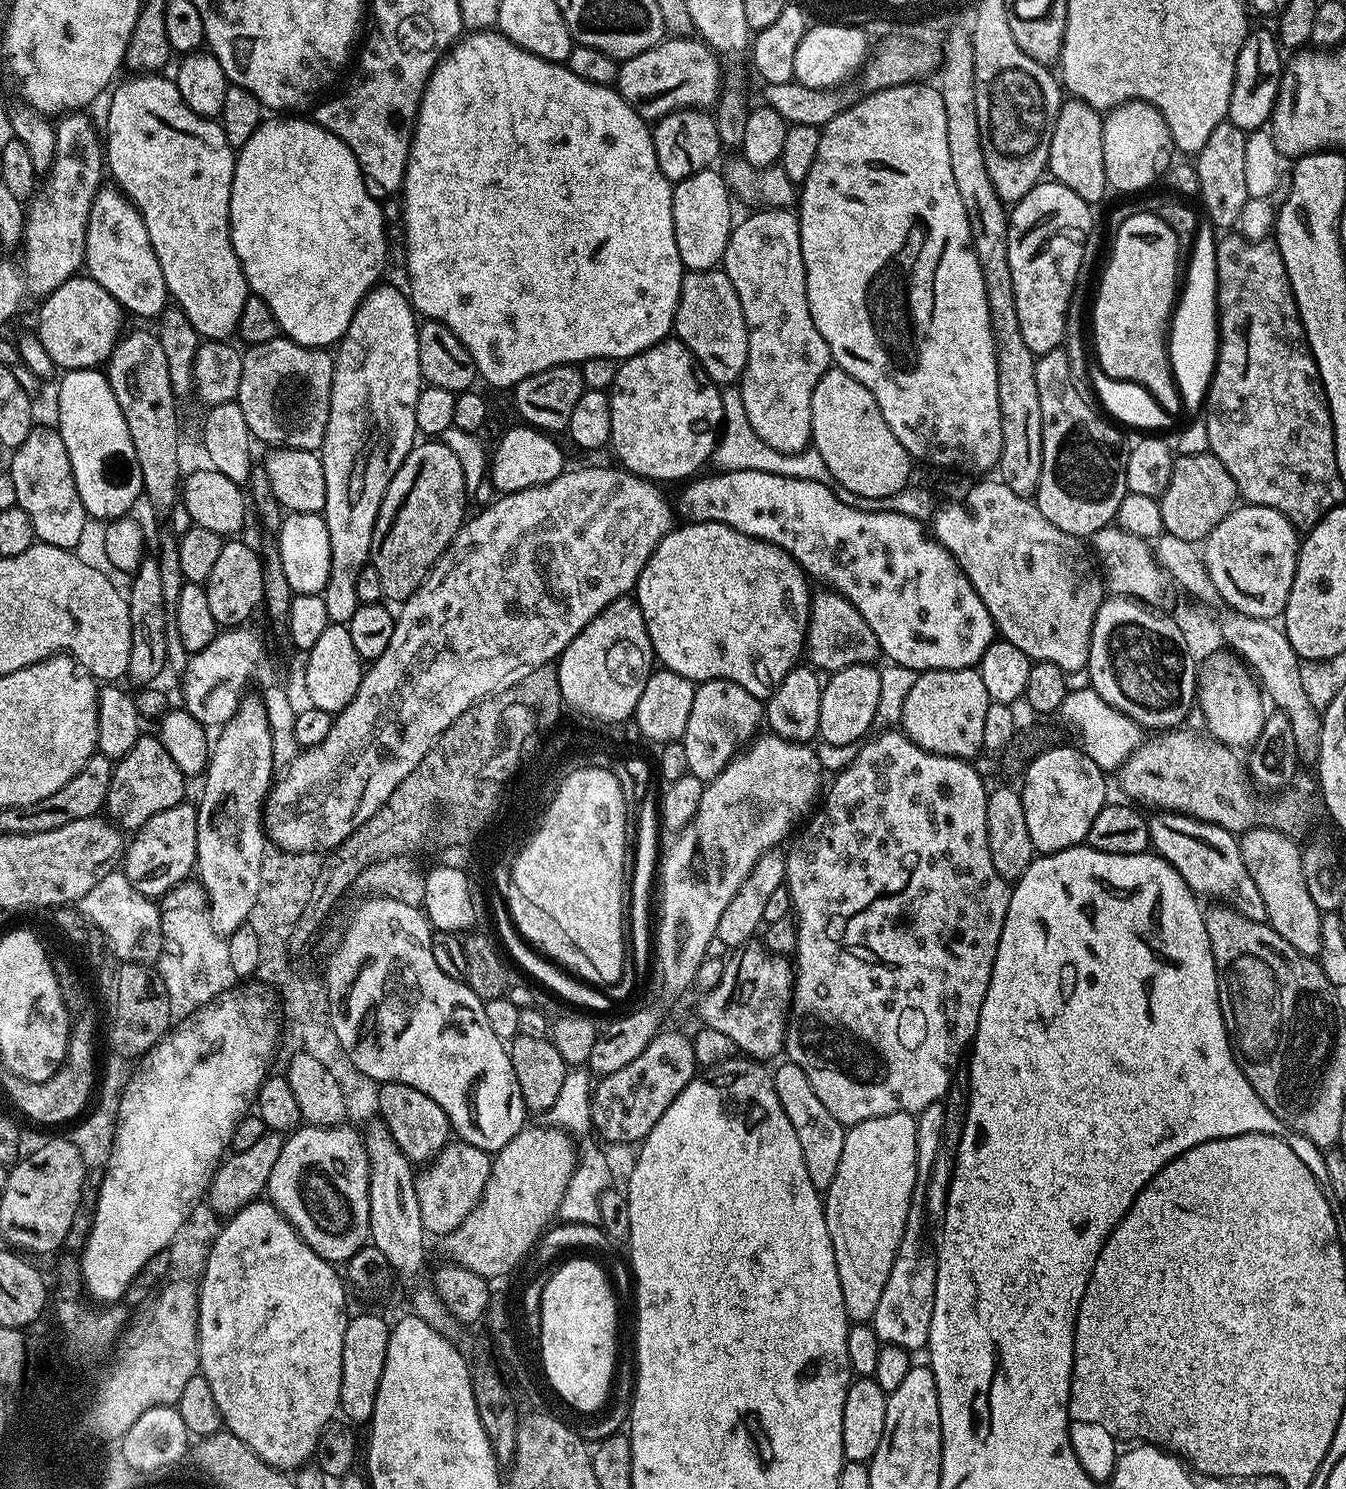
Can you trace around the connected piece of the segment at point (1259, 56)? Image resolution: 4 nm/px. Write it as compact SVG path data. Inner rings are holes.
M1253 27L1248 37L1242 42L1234 84L1228 103L1227 119L1234 126L1238 126L1246 134L1252 134L1255 128L1260 128L1269 123L1276 107L1276 97L1280 95L1280 77L1282 75L1282 60L1280 64L1281 45L1271 31L1264 28Z

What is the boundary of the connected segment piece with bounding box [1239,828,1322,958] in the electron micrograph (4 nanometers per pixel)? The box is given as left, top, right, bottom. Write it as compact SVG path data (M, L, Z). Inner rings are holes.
M1254 828L1239 837L1242 862L1254 878L1254 886L1258 886L1258 894L1262 894L1262 902L1266 906L1267 924L1279 936L1286 938L1294 950L1303 956L1319 957L1322 946L1321 911L1314 906L1314 898L1310 898L1310 890L1306 890L1306 882L1302 874L1302 848L1292 841L1293 837L1286 832L1274 828Z

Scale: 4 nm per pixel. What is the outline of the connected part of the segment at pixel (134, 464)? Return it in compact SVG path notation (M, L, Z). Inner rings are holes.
M74 368L61 376L64 377L60 380L60 393L56 396L55 423L62 434L62 442L66 442L66 454L70 454L70 466L74 470L74 482L82 498L82 506L91 519L101 522L127 517L136 499L141 499L144 483L138 458L134 454L134 442L130 442L130 430L127 429L118 398L111 390L107 375L96 368Z

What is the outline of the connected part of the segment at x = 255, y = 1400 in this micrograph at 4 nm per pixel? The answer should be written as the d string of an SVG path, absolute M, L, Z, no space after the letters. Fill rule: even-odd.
M257 1198L237 1212L227 1217L228 1225L215 1233L204 1261L202 1275L198 1280L199 1303L196 1317L196 1339L200 1354L199 1371L204 1381L210 1386L210 1394L214 1394L214 1402L220 1411L223 1427L241 1439L254 1452L265 1460L270 1467L281 1470L295 1470L305 1462L313 1459L316 1443L327 1424L333 1423L340 1407L340 1387L342 1386L342 1338L346 1338L346 1326L350 1312L344 1309L345 1281L335 1272L333 1265L323 1260L304 1241L299 1232L292 1227L275 1204L264 1198Z

